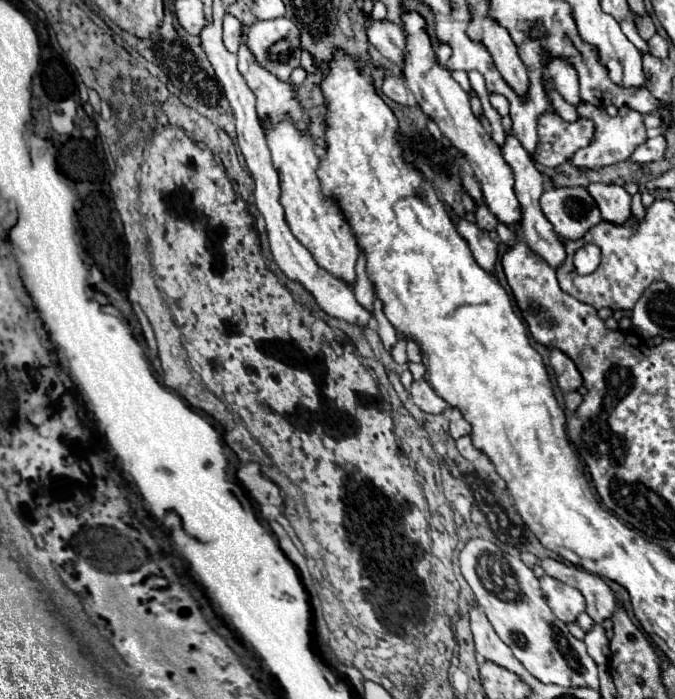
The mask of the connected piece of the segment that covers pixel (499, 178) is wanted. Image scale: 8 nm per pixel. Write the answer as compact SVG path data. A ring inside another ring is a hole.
M407 10L401 14L403 20L403 32L405 32L405 66L403 76L407 82L407 88L415 96L421 110L435 120L435 124L441 128L443 136L451 140L451 144L467 158L469 166L473 168L475 176L481 182L483 198L489 210L499 218L499 222L515 228L519 226L519 216L523 216L519 208L519 200L515 196L515 178L511 176L511 168L507 168L507 162L503 160L501 148L491 140L491 136L483 130L481 122L475 118L469 106L469 94L453 80L451 72L445 70L437 62L437 52L431 42L431 36L427 34L427 20L415 10Z

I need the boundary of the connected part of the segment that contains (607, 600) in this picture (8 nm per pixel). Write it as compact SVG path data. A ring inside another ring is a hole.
M543 558L543 560L539 560L539 566L549 576L581 590L581 594L587 600L587 614L597 624L601 624L603 620L613 616L613 612L617 608L617 600L615 600L615 594L611 592L609 584L599 574L587 572L583 568L577 568L573 564L567 564L567 562L561 562L555 558Z

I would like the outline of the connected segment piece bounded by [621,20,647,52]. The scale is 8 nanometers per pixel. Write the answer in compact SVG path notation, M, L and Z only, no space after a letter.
M623 20L623 24L621 24L621 28L623 28L623 32L625 32L625 36L637 46L637 50L639 52L645 52L645 48L647 48L647 42L639 36L639 32L637 32L637 28L635 28L635 24L633 24L633 20Z

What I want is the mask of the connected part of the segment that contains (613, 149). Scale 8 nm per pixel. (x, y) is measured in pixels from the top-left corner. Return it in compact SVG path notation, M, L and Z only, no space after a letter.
M577 108L577 112L579 112L579 116L585 116L595 122L595 140L587 148L581 148L571 158L573 166L577 166L581 170L599 170L609 164L623 162L635 152L635 148L639 144L643 144L647 140L647 132L643 126L643 114L639 114L635 110L619 108L619 114L615 118L611 118L603 108Z

